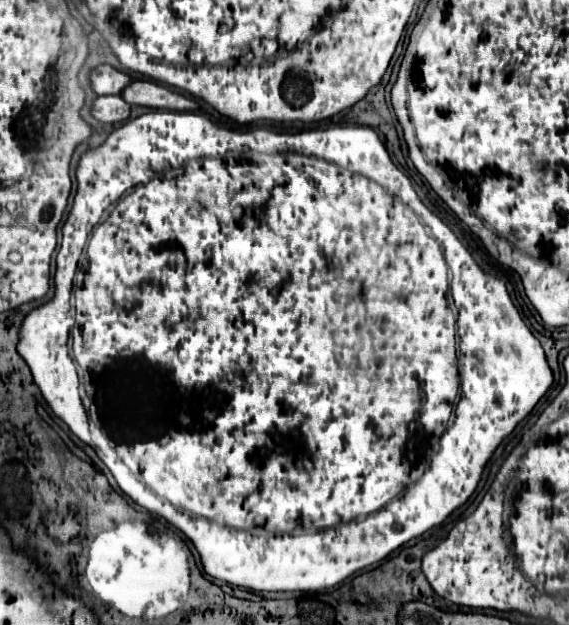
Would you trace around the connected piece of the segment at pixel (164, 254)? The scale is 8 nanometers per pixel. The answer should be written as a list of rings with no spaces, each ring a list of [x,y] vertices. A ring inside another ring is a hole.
[[[150,110],[150,111],[148,111],[148,112],[147,112],[147,113],[145,113],[145,115],[141,115],[141,117],[137,117],[137,119],[131,119],[131,121],[127,121],[127,123],[125,123],[125,125],[121,125],[121,127],[119,127],[119,129],[115,129],[115,131],[113,131],[113,133],[111,133],[111,135],[109,135],[109,137],[107,137],[107,139],[105,139],[105,141],[103,141],[103,143],[101,143],[101,145],[99,145],[99,147],[95,147],[95,149],[87,149],[87,151],[85,151],[85,153],[83,153],[83,155],[81,155],[81,159],[79,159],[79,165],[77,165],[77,171],[75,171],[75,177],[77,177],[77,193],[75,193],[75,201],[73,201],[73,207],[71,207],[71,211],[69,211],[69,217],[67,217],[67,221],[65,221],[65,227],[63,227],[63,229],[61,229],[61,231],[63,231],[63,245],[61,245],[61,249],[59,249],[59,255],[57,255],[57,273],[55,273],[55,297],[53,297],[53,299],[51,299],[51,301],[47,301],[47,303],[43,303],[43,305],[39,305],[39,307],[35,307],[35,309],[31,309],[31,311],[29,311],[29,313],[27,313],[27,315],[25,315],[25,319],[23,319],[23,323],[21,323],[21,327],[19,327],[19,343],[17,343],[17,351],[19,351],[19,355],[21,355],[21,357],[23,357],[23,359],[25,359],[25,363],[27,363],[27,365],[29,365],[29,369],[31,369],[31,375],[33,375],[33,381],[35,381],[35,383],[37,383],[37,387],[39,387],[39,389],[41,389],[41,393],[43,393],[43,397],[45,397],[45,401],[47,401],[47,405],[49,405],[49,407],[51,407],[51,409],[53,409],[53,413],[55,413],[55,415],[57,415],[57,417],[61,417],[61,419],[63,419],[63,421],[65,421],[65,423],[67,423],[67,427],[69,427],[69,429],[71,429],[71,431],[73,431],[73,433],[75,433],[75,435],[77,435],[77,437],[79,437],[79,439],[81,439],[81,441],[83,441],[83,443],[87,443],[87,445],[91,445],[91,447],[93,447],[93,441],[91,441],[91,433],[89,433],[89,421],[87,421],[87,411],[85,411],[85,407],[83,407],[83,403],[82,403],[82,400],[81,400],[81,397],[79,397],[79,379],[77,379],[77,371],[75,371],[75,365],[73,365],[73,361],[71,361],[71,357],[69,357],[69,349],[67,349],[67,341],[69,341],[69,333],[71,333],[71,335],[73,335],[73,353],[75,353],[75,359],[77,359],[77,365],[79,365],[79,369],[81,369],[81,373],[89,373],[89,383],[91,383],[91,387],[89,387],[89,389],[91,389],[91,395],[89,395],[89,397],[91,397],[91,401],[93,401],[93,405],[91,405],[91,407],[93,407],[93,409],[95,409],[95,415],[97,415],[97,419],[99,419],[99,423],[101,423],[101,431],[103,431],[103,433],[105,433],[105,435],[107,435],[107,441],[109,441],[109,445],[111,445],[111,451],[105,451],[105,455],[101,455],[101,461],[103,461],[103,463],[105,463],[105,465],[107,465],[107,467],[109,467],[109,471],[111,471],[111,473],[113,473],[113,477],[115,477],[115,481],[117,481],[117,485],[119,485],[119,489],[121,489],[121,492],[122,492],[122,493],[123,493],[123,494],[124,494],[124,495],[127,495],[127,497],[129,497],[129,499],[131,499],[131,501],[133,501],[133,503],[135,503],[135,505],[139,505],[139,507],[143,507],[143,509],[147,509],[147,511],[149,511],[149,513],[151,513],[151,514],[152,514],[152,515],[153,515],[153,516],[155,516],[155,517],[157,517],[157,516],[158,516],[158,517],[159,517],[159,518],[163,518],[163,519],[165,519],[165,520],[167,520],[167,523],[168,523],[168,524],[169,524],[169,525],[171,525],[171,526],[173,526],[173,527],[175,527],[175,528],[177,528],[177,529],[179,529],[179,531],[183,531],[183,533],[185,533],[185,537],[189,537],[189,539],[191,539],[191,543],[193,543],[193,545],[195,545],[195,549],[197,549],[197,551],[199,551],[199,555],[201,555],[201,563],[203,563],[203,569],[205,569],[205,573],[207,573],[207,575],[211,575],[211,577],[215,577],[215,579],[219,579],[219,581],[225,581],[225,583],[229,583],[229,585],[232,585],[232,586],[234,586],[234,587],[243,587],[243,589],[251,589],[251,591],[301,591],[301,593],[307,593],[307,591],[321,591],[321,589],[329,589],[329,587],[335,587],[335,586],[337,586],[337,585],[340,585],[340,584],[342,584],[342,583],[343,583],[343,582],[344,582],[344,581],[345,581],[345,580],[346,580],[346,579],[347,579],[347,577],[349,577],[349,575],[353,575],[353,573],[355,573],[355,571],[359,571],[359,569],[365,569],[365,567],[369,567],[369,565],[373,565],[373,563],[379,563],[379,561],[383,561],[383,559],[385,559],[385,557],[387,557],[387,555],[389,555],[389,553],[391,553],[391,551],[395,551],[395,549],[397,549],[397,547],[401,547],[401,545],[405,545],[405,543],[407,543],[407,541],[411,541],[411,539],[415,539],[415,537],[419,537],[419,535],[423,535],[423,533],[425,533],[425,531],[429,531],[429,529],[431,529],[431,527],[435,527],[435,525],[439,525],[439,523],[443,523],[443,521],[445,521],[445,519],[447,519],[447,517],[449,517],[449,515],[451,515],[451,513],[453,513],[453,511],[455,511],[455,509],[457,509],[457,507],[461,507],[461,505],[463,505],[463,503],[465,503],[465,501],[467,501],[467,499],[469,499],[469,497],[471,497],[471,495],[473,495],[473,491],[475,491],[475,489],[477,489],[477,485],[479,485],[479,481],[481,481],[481,475],[483,475],[483,469],[485,469],[485,465],[487,465],[487,461],[489,461],[489,459],[491,459],[491,455],[493,455],[493,451],[495,451],[495,449],[497,449],[497,447],[499,447],[499,443],[501,443],[501,441],[503,441],[503,439],[505,439],[505,437],[507,437],[507,435],[509,435],[509,433],[511,433],[511,431],[513,431],[513,429],[515,429],[515,427],[517,427],[517,423],[519,423],[519,421],[523,421],[523,419],[525,419],[525,417],[527,417],[527,415],[529,415],[529,413],[531,413],[531,409],[533,409],[533,407],[535,407],[535,405],[537,405],[537,401],[539,401],[539,399],[541,399],[541,397],[543,397],[543,395],[545,395],[545,393],[547,393],[547,389],[549,389],[549,387],[551,387],[551,383],[553,383],[553,373],[551,373],[551,369],[549,369],[549,365],[547,365],[547,359],[545,359],[545,353],[543,353],[543,347],[541,347],[541,343],[539,343],[539,341],[537,341],[537,339],[535,339],[535,337],[533,337],[533,333],[531,333],[531,331],[529,331],[529,327],[527,327],[527,325],[525,325],[525,323],[523,323],[523,319],[521,319],[521,315],[519,315],[519,311],[517,311],[517,308],[516,308],[516,306],[515,306],[515,305],[513,305],[513,303],[511,303],[511,299],[509,299],[509,293],[507,293],[507,287],[506,287],[506,283],[505,283],[505,281],[504,281],[504,280],[503,280],[503,279],[502,279],[502,278],[500,278],[500,277],[498,277],[498,276],[496,276],[496,275],[487,275],[487,272],[485,272],[485,271],[484,271],[484,270],[483,270],[483,269],[482,269],[482,268],[481,268],[481,267],[480,267],[480,266],[479,266],[479,265],[477,265],[477,262],[476,262],[476,261],[475,261],[475,259],[474,259],[474,258],[473,258],[473,257],[472,257],[472,254],[471,254],[471,252],[470,252],[470,251],[469,251],[469,250],[468,250],[468,249],[467,249],[467,248],[466,248],[466,246],[465,246],[465,245],[464,245],[464,244],[463,244],[463,243],[462,243],[462,242],[461,242],[461,241],[460,241],[460,239],[459,239],[459,238],[458,238],[458,237],[457,237],[457,236],[456,236],[456,235],[455,235],[455,233],[454,233],[454,232],[453,232],[453,231],[452,231],[452,230],[451,230],[451,228],[450,228],[450,227],[449,227],[449,226],[448,226],[448,225],[447,225],[447,224],[445,224],[445,223],[443,223],[443,221],[441,221],[441,218],[440,218],[440,217],[439,217],[439,216],[437,216],[437,215],[435,215],[435,214],[434,214],[434,213],[433,213],[433,212],[432,212],[432,211],[431,211],[431,210],[430,210],[430,209],[429,209],[429,208],[427,208],[427,207],[425,207],[425,205],[423,205],[423,203],[421,203],[421,201],[419,201],[419,197],[417,197],[417,193],[416,193],[416,191],[415,191],[415,189],[414,189],[414,187],[413,187],[413,184],[412,184],[412,181],[411,181],[411,179],[410,179],[410,178],[409,178],[409,177],[408,177],[408,176],[407,176],[407,174],[406,174],[406,173],[405,173],[405,172],[404,172],[404,171],[403,171],[403,170],[402,170],[402,169],[401,169],[401,168],[399,168],[399,167],[398,167],[398,166],[396,166],[396,165],[395,165],[395,164],[394,164],[394,163],[391,163],[391,159],[389,159],[389,155],[387,155],[387,149],[385,149],[385,145],[383,145],[383,141],[381,141],[381,139],[379,139],[379,135],[377,135],[377,133],[375,133],[375,131],[373,131],[373,129],[371,129],[371,127],[368,127],[368,126],[362,126],[362,125],[356,125],[356,124],[351,124],[351,123],[350,123],[350,124],[345,124],[345,126],[344,126],[344,125],[340,125],[340,124],[337,124],[337,125],[336,125],[336,126],[333,126],[333,127],[329,127],[329,128],[326,128],[326,129],[321,129],[321,128],[313,128],[313,129],[305,129],[305,130],[301,130],[301,131],[299,131],[299,132],[282,132],[282,133],[275,133],[275,131],[273,131],[273,130],[270,130],[270,129],[268,129],[268,128],[264,128],[264,127],[257,127],[257,128],[255,128],[255,129],[249,129],[249,131],[233,131],[233,129],[225,129],[225,127],[219,127],[219,125],[217,125],[217,123],[213,123],[213,121],[212,121],[212,120],[211,120],[211,119],[210,119],[210,118],[209,118],[209,117],[208,117],[208,116],[207,116],[207,115],[206,115],[206,114],[205,114],[205,113],[204,113],[204,112],[200,112],[200,111],[197,111],[197,112],[192,112],[192,111],[189,111],[189,112],[187,112],[187,111],[183,111],[183,112],[179,112],[179,111],[167,111],[167,110],[165,110],[165,111],[155,111],[155,110]],[[82,253],[83,253],[83,267],[81,267],[81,269],[79,269],[79,273],[77,273],[77,275],[75,275],[75,271],[77,271],[77,263],[79,263],[79,257],[81,257],[81,255],[82,255]],[[451,413],[453,413],[453,414],[454,414],[454,415],[455,415],[455,419],[454,419],[454,420],[453,420],[453,421],[451,421],[451,422],[449,422],[449,424],[448,424],[448,427],[447,427],[447,429],[445,429],[445,428],[446,428],[446,426],[447,426],[447,423],[448,423],[448,421],[449,421],[449,418],[450,418],[450,416],[451,416]],[[430,428],[436,428],[436,429],[435,429],[435,430],[439,430],[439,431],[440,431],[440,432],[443,432],[443,431],[444,431],[444,430],[445,430],[445,433],[443,433],[443,435],[442,435],[442,434],[429,434],[429,435],[431,435],[431,436],[432,436],[432,438],[434,438],[434,435],[435,435],[435,450],[437,450],[437,449],[439,449],[439,448],[440,448],[440,437],[441,437],[441,449],[439,449],[439,451],[437,451],[437,455],[433,455],[433,457],[431,457],[431,459],[430,459],[430,461],[429,461],[429,465],[427,465],[427,469],[425,469],[425,471],[423,471],[423,473],[421,473],[421,475],[415,475],[415,477],[413,477],[413,479],[411,479],[411,463],[409,463],[409,461],[407,461],[407,447],[409,447],[409,445],[411,445],[411,443],[413,443],[413,441],[415,441],[415,435],[419,435],[419,433],[423,433],[423,431],[429,431],[429,430],[431,430],[431,429],[430,429]]]

